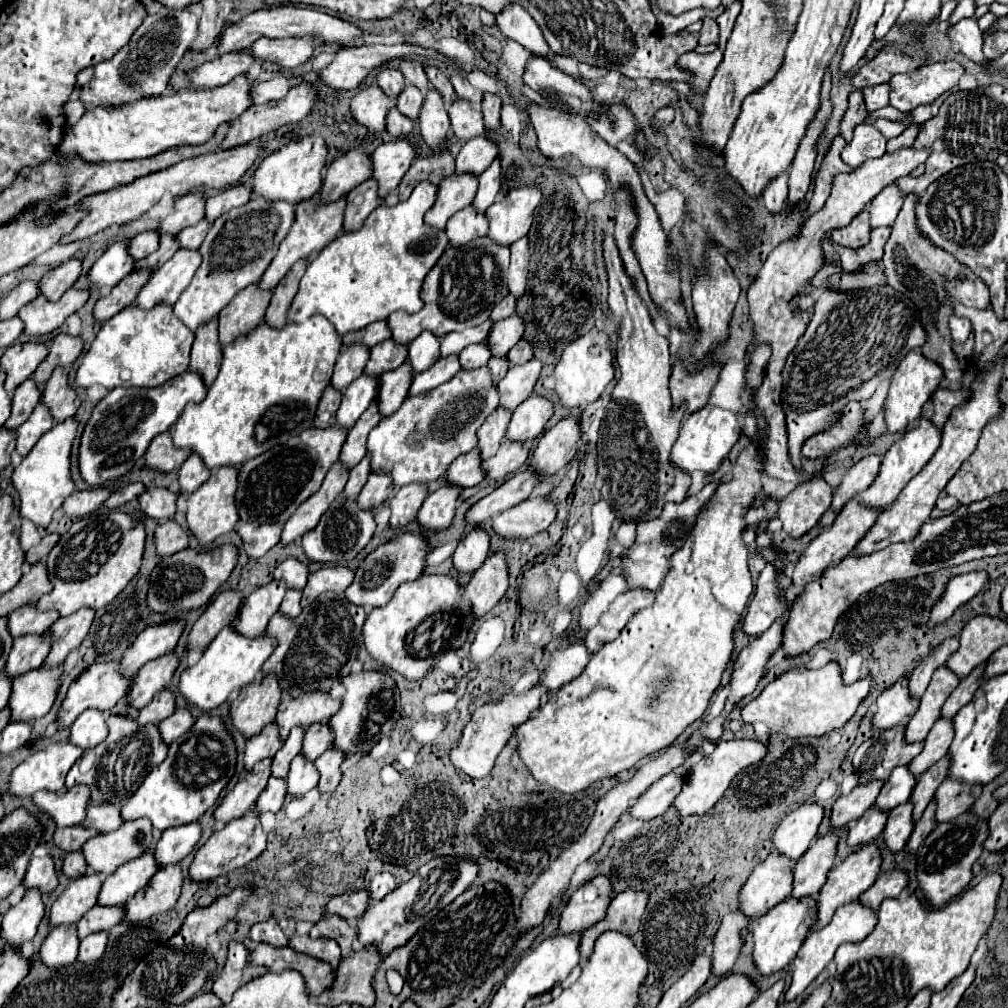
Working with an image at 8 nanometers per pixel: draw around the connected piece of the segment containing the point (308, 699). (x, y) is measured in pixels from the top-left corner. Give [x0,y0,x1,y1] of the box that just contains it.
[276,692,340,740]

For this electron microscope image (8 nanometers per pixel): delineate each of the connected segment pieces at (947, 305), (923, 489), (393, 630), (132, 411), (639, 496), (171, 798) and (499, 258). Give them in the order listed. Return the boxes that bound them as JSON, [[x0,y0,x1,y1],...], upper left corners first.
[[882,194,970,388],[852,360,1004,556],[362,574,472,680],[80,372,208,486],[598,236,684,520],[122,714,236,832],[388,236,510,344]]

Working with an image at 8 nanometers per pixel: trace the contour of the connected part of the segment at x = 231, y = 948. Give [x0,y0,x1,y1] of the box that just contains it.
[212,942,266,1004]

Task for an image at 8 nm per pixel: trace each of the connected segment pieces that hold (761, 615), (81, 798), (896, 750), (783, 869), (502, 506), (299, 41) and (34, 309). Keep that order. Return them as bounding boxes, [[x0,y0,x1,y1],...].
[[742,564,790,636],[34,784,90,828],[854,726,924,784],[740,852,794,918],[466,470,538,526],[252,36,316,68],[18,288,90,336]]

